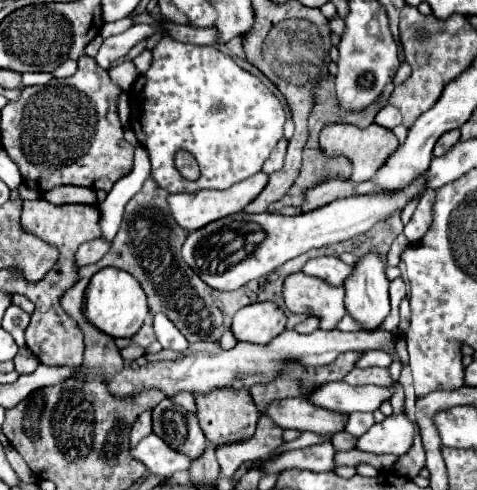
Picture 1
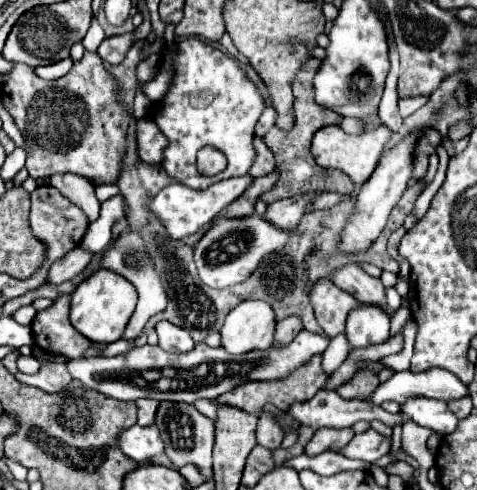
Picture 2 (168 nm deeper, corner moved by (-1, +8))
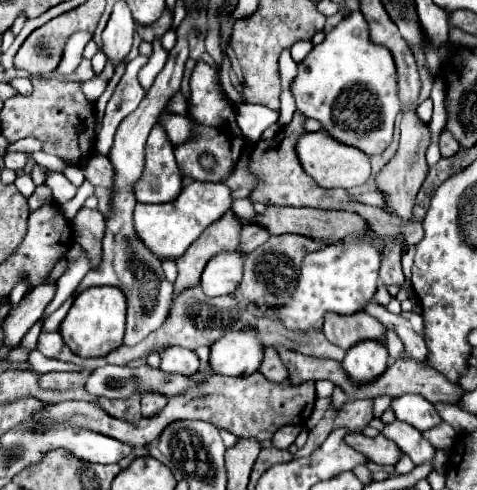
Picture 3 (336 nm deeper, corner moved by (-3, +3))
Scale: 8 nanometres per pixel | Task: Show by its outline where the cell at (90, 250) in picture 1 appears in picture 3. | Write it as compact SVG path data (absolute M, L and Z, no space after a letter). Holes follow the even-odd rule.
M44 281L42 285L32 289L28 297L24 297L20 305L2 321L6 333L4 345L16 347L20 339L26 335L26 331L42 317L42 311L54 299L54 295L56 295L56 281Z

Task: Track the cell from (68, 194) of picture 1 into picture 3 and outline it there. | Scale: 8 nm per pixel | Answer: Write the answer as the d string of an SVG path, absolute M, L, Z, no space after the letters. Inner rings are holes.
M82 207L74 221L74 237L76 243L82 245L82 249L86 249L88 253L92 253L92 267L96 267L100 263L100 245L102 245L102 237L106 233L106 219L98 209L88 209Z

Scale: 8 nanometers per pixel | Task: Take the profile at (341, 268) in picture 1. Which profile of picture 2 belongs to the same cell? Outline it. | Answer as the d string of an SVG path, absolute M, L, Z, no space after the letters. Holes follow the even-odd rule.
M346 264L332 272L332 282L344 292L352 294L360 304L376 304L392 316L386 304L386 288L378 278L368 276L358 264Z

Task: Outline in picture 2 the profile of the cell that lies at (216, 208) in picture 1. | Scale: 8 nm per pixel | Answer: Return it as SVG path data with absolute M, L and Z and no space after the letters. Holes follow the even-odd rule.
M240 176L240 178L230 178L230 180L222 180L218 184L212 184L210 188L206 190L192 190L192 188L186 188L182 184L170 184L166 186L158 196L150 198L146 208L158 216L160 224L168 230L168 234L174 238L174 240L182 240L194 232L198 232L204 224L208 224L220 210L224 210L228 204L232 204L248 186L252 184L252 178L250 176Z

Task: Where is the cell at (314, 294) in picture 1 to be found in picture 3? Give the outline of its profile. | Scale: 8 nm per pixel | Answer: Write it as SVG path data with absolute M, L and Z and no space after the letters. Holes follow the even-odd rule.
M356 311L352 315L326 313L322 331L330 343L342 349L350 349L352 345L356 345L356 341L384 339L386 329L372 315L364 311Z

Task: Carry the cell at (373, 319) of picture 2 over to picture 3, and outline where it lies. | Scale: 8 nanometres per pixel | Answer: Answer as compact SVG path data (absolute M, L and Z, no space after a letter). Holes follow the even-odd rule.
M376 339L358 341L346 351L342 365L352 381L372 381L370 377L378 377L388 367L388 349Z

